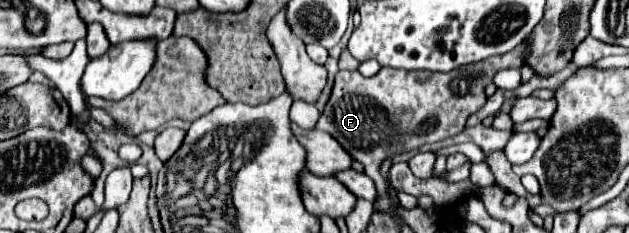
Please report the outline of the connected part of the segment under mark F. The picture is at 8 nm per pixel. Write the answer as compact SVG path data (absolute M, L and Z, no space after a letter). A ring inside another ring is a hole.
M529 40L521 42L507 54L485 58L481 62L461 66L459 70L429 72L425 80L419 80L419 70L381 68L381 72L373 78L365 78L359 70L339 72L335 76L333 94L315 128L329 132L357 162L365 166L365 174L377 180L379 204L375 204L375 208L381 212L389 212L387 184L379 182L377 172L383 158L397 156L401 152L459 134L465 126L467 116L477 112L485 104L485 86L493 82L497 70L521 68L525 64L523 58L527 58L527 46ZM387 114L393 118L395 124L389 146Z

